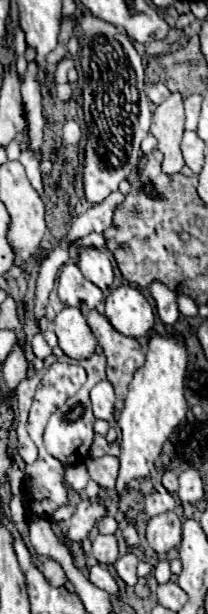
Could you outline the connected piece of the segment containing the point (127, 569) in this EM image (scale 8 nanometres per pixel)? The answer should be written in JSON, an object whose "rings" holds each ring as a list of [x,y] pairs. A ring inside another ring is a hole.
{"rings":[[[126,553],[126,555],[122,555],[122,557],[114,563],[116,573],[120,575],[120,579],[122,579],[128,587],[134,587],[136,581],[138,581],[136,565],[138,565],[138,557],[136,557],[134,553]]]}

